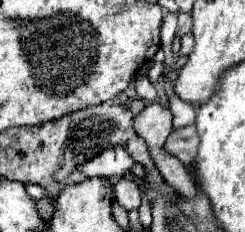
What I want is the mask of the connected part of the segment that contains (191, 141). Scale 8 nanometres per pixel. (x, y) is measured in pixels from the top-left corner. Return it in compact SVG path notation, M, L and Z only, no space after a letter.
M188 125L188 127L176 129L170 133L170 137L166 141L166 149L174 157L178 157L184 165L190 165L196 159L198 143L200 143L200 137L196 131L196 125Z

